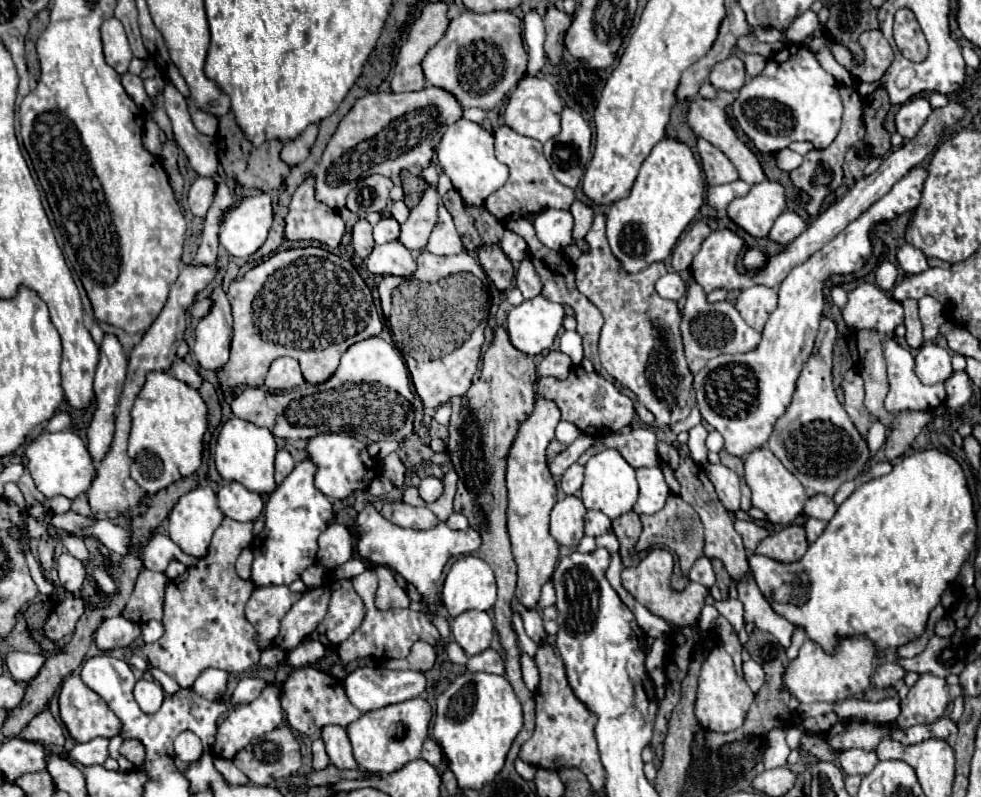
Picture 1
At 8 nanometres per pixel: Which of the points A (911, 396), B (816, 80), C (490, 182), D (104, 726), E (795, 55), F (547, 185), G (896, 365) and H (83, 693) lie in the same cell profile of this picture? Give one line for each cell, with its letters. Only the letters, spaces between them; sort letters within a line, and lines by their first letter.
A G
B E
C
D H
F

